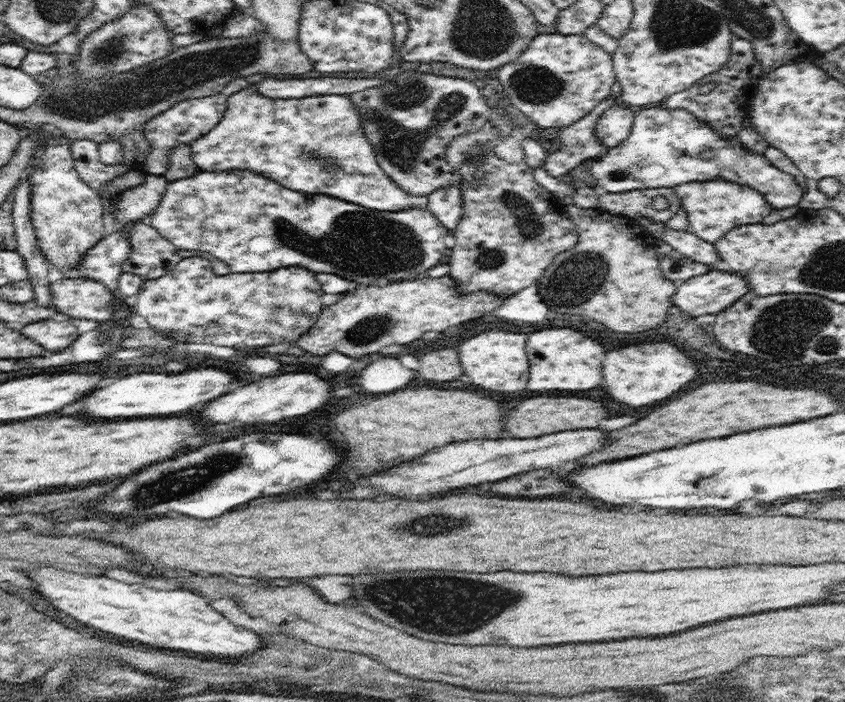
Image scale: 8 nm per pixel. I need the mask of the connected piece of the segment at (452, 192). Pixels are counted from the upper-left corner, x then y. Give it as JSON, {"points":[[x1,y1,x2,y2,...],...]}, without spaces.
{"points":[[460,184,431,192,428,195,427,208,446,230,454,231,463,213]]}

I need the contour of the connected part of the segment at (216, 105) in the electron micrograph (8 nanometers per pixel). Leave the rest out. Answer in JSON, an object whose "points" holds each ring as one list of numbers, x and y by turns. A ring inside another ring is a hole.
{"points":[[245,79,231,80,224,89,215,96,202,98,193,97,189,100,182,100,174,104,172,108,168,108,166,112,162,112,162,114,148,120,144,127,144,134,146,135,146,139,150,141,150,145,152,145,152,152,148,154,145,164,141,167,142,171,153,175,165,175,165,172,168,171,172,147,178,145,178,143,190,144,196,140,196,137,206,135,206,133,210,132,224,116,227,109,228,98,232,93,238,92,248,85,249,83]]}

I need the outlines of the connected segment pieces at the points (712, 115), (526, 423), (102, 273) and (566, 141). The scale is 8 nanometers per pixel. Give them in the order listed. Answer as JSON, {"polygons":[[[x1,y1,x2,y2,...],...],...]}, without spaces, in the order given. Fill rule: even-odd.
{"polygons":[[[734,38,731,44,731,55,723,67,706,75,682,92,675,92,666,102,666,109,683,108,694,114,698,120,706,122,722,138,737,136,743,128,744,116,755,97,760,79,764,77,760,60,753,52,753,46,743,38]],[[542,396,542,398,528,398,514,408,514,414,506,420,504,430,516,438,528,436,542,436,560,430,576,430,576,428,598,428,598,420,606,418,606,408,590,398,576,398,576,396]],[[130,226,110,232,101,239,84,256,76,269,84,273,84,277,100,281,106,285,122,303,126,295,118,288,118,279,122,275,122,264,126,262,132,245,130,245]],[[608,97,576,123,560,128,560,147,558,151,548,153,544,170,550,176,559,178,567,175,573,168,576,169,584,161,603,155,608,148,602,143,602,139,596,137,598,118,604,114,604,110,617,104,614,98]]]}

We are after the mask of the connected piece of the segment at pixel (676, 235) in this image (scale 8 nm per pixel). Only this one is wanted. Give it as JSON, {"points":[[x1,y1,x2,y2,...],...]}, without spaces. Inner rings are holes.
{"points":[[646,216,638,218,638,223,652,236,657,239,666,241,672,248,680,251,684,256,696,261,706,264,710,269,718,268,720,264,720,255,716,247,699,236,696,236,689,230,666,230,664,222,652,222]]}

